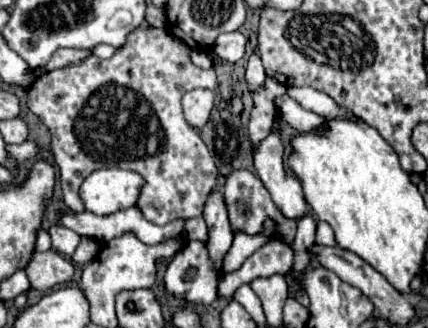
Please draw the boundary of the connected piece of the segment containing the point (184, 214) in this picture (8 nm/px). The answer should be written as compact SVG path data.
M140 27L136 33L128 35L126 45L120 47L108 61L92 55L80 65L42 73L32 83L26 105L52 133L50 153L60 169L64 203L74 211L84 211L84 203L80 199L80 185L84 179L102 167L122 167L140 173L146 181L136 207L148 221L166 225L176 219L200 217L204 203L216 185L218 171L204 141L182 115L180 99L186 89L196 87L216 87L216 73L214 69L202 71L196 67L190 61L188 45L184 45L184 41L174 37L168 29Z

